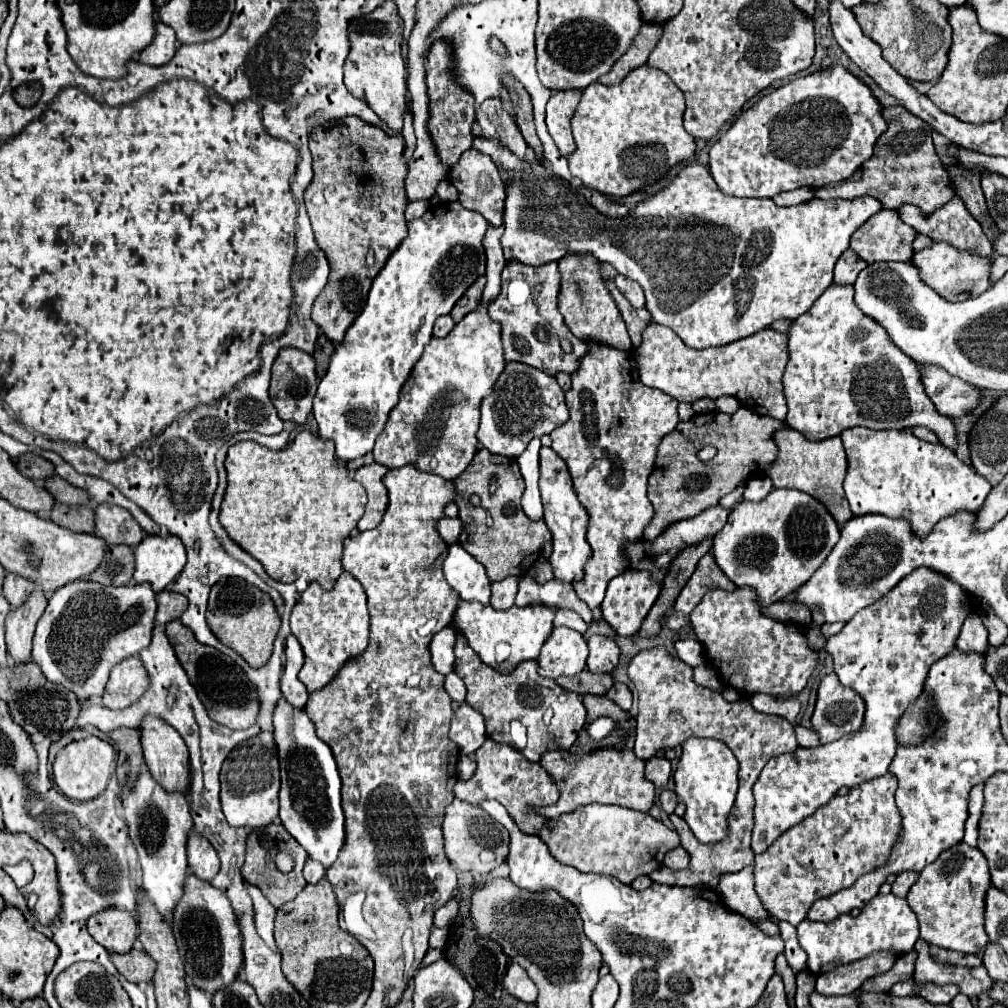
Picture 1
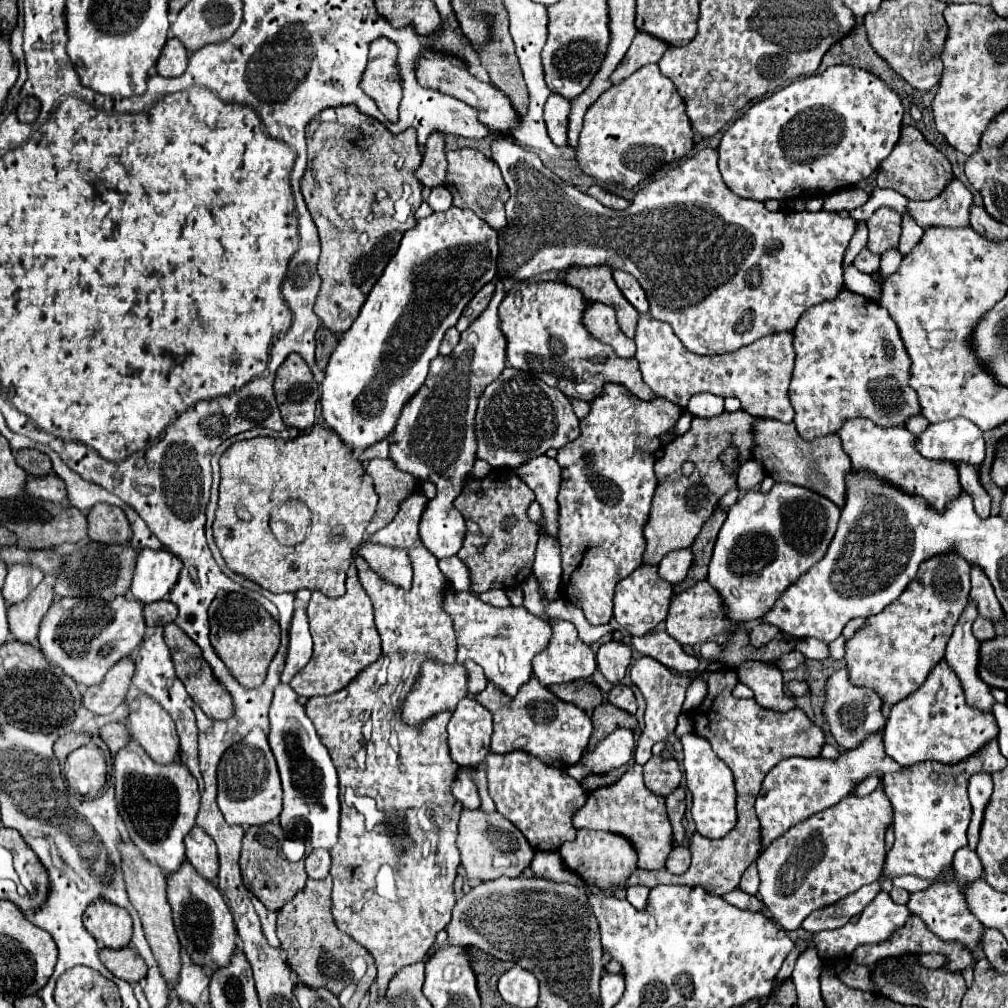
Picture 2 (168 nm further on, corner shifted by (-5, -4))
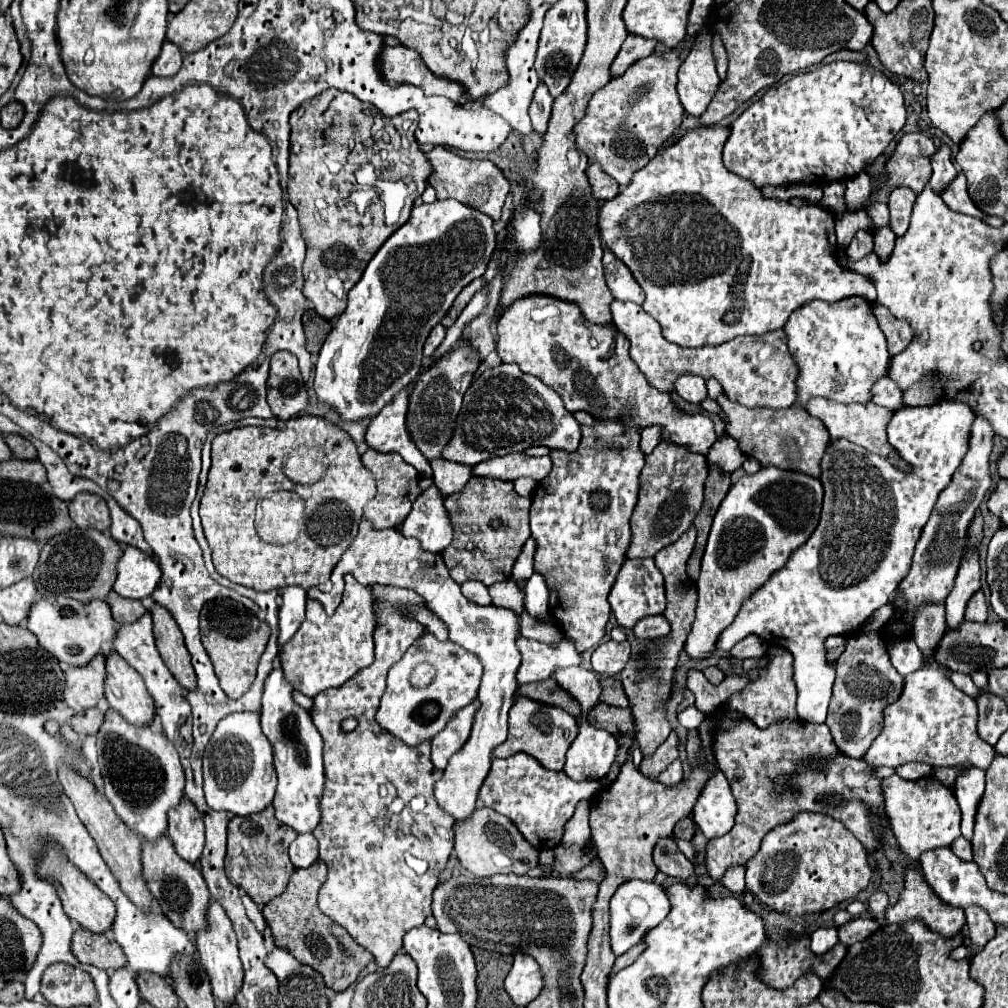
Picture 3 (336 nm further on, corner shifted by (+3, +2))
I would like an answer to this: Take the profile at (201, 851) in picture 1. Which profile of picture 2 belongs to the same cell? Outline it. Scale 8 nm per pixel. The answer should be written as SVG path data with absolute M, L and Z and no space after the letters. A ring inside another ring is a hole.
M193 827L185 837L185 847L187 847L187 861L197 869L201 877L213 881L219 873L217 847L213 839L201 827Z

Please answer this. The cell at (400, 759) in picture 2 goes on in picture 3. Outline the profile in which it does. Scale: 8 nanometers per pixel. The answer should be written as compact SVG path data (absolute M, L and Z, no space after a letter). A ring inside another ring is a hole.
M373 585L373 591L375 591L375 597L379 601L379 607L377 607L377 631L375 631L375 661L361 669L355 677L351 677L345 685L337 687L337 689L327 689L323 693L319 693L315 699L313 699L313 711L311 711L311 719L317 727L317 731L321 733L323 737L323 761L325 761L325 787L323 787L323 797L319 801L319 807L321 807L321 821L319 825L313 829L313 835L315 839L319 841L319 859L325 861L327 865L327 881L323 883L321 891L319 891L319 909L331 917L335 923L339 923L341 927L347 929L347 933L359 943L363 945L369 953L375 955L375 961L379 963L379 967L387 967L391 963L391 959L395 957L395 953L401 949L403 945L403 935L413 929L413 927L419 927L423 925L425 917L431 915L431 893L433 889L437 887L439 883L439 873L443 871L451 851L453 851L453 821L451 817L447 817L447 813L443 813L437 805L435 805L435 797L433 797L433 785L435 781L439 781L443 776L443 771L435 769L431 765L431 751L429 751L429 743L423 743L423 745L417 745L415 749L395 741L395 737L391 737L391 733L383 733L383 729L379 729L379 725L375 725L375 713L377 713L377 707L379 707L379 701L383 697L383 689L385 689L385 677L387 677L387 669L393 665L393 661L399 661L399 657L413 645L413 641L417 641L421 635L423 635L423 625L419 625L417 621L411 621L405 613L403 613L403 607L405 605L423 605L423 599L417 595L417 593L397 593L397 589L393 587L377 587ZM347 717L355 717L359 721L357 729L351 731L351 733L343 733L341 731L341 721L347 719Z

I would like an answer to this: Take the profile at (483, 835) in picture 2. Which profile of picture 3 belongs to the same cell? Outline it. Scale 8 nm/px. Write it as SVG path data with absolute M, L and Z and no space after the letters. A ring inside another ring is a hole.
M487 807L477 809L463 825L455 825L455 851L461 865L475 877L491 877L497 873L525 875L539 865L539 851L507 817Z

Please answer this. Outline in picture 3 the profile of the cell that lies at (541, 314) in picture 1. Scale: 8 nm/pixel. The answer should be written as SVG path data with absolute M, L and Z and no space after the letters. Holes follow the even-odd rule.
M525 297L515 301L497 321L497 353L503 363L517 363L519 369L527 375L539 377L545 385L555 389L565 407L575 411L587 411L595 419L619 419L625 427L661 427L661 439L679 447L687 447L691 453L701 453L707 457L711 445L717 441L713 431L713 421L707 415L701 413L685 413L681 411L667 391L655 389L645 375L639 371L637 363L629 357L629 341L627 337L615 327L615 325L591 325L589 321L583 321L583 315L579 313L577 305L555 301L555 297ZM609 349L615 349L615 355L611 359L603 359Z

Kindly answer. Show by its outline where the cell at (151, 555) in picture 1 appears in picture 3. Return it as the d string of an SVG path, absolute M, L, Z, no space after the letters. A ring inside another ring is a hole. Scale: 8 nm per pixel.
M127 545L117 563L117 581L113 591L127 599L143 599L155 591L159 577L161 569L155 557Z

